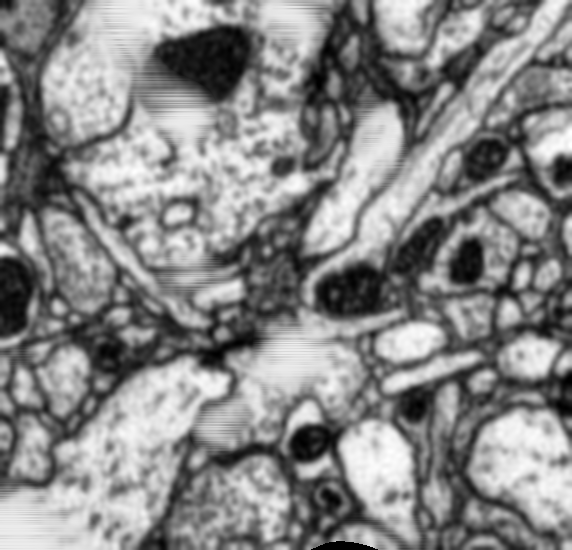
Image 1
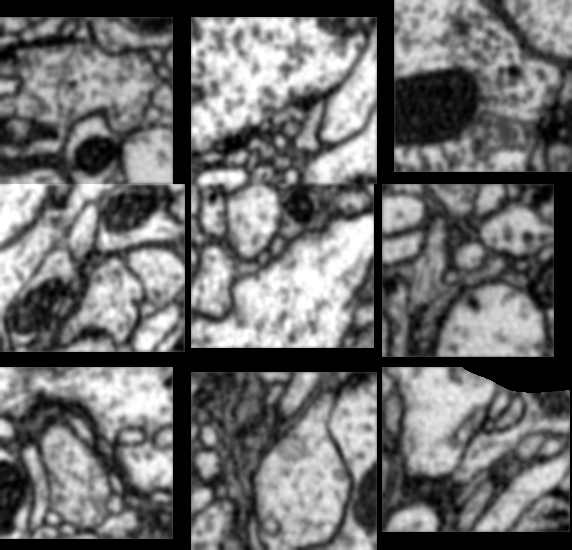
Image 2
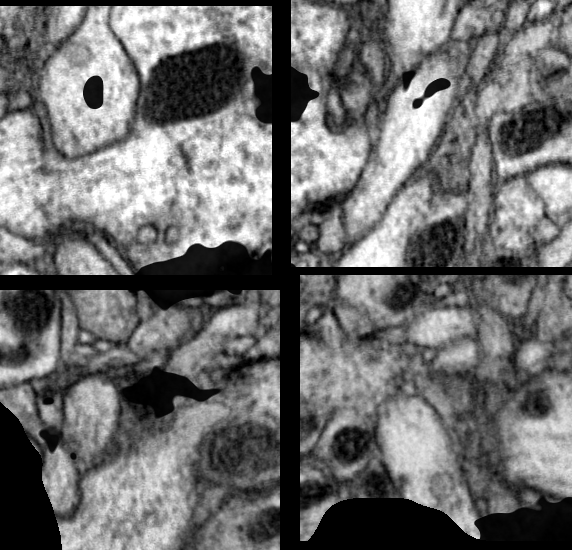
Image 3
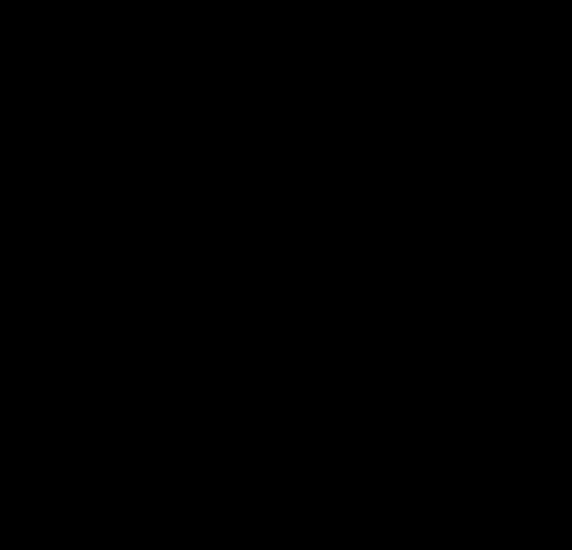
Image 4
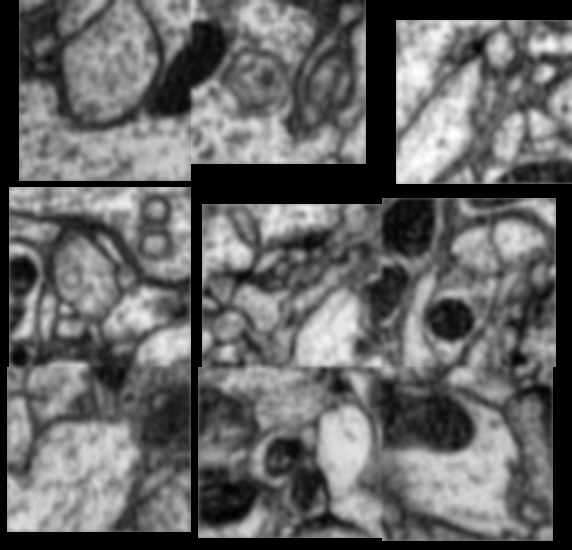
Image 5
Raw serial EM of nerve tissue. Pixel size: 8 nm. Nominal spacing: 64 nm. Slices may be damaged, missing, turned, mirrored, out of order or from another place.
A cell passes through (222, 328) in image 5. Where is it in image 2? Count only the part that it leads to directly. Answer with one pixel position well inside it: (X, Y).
(239, 157)

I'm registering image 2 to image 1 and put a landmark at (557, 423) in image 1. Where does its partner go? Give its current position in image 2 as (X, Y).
(538, 309)

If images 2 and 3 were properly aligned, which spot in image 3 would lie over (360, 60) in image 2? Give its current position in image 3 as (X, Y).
(371, 157)

